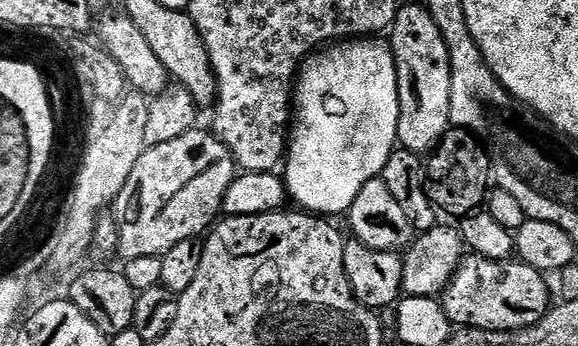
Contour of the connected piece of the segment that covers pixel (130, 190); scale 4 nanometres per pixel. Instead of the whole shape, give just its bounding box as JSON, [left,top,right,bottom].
[113,128,237,260]

